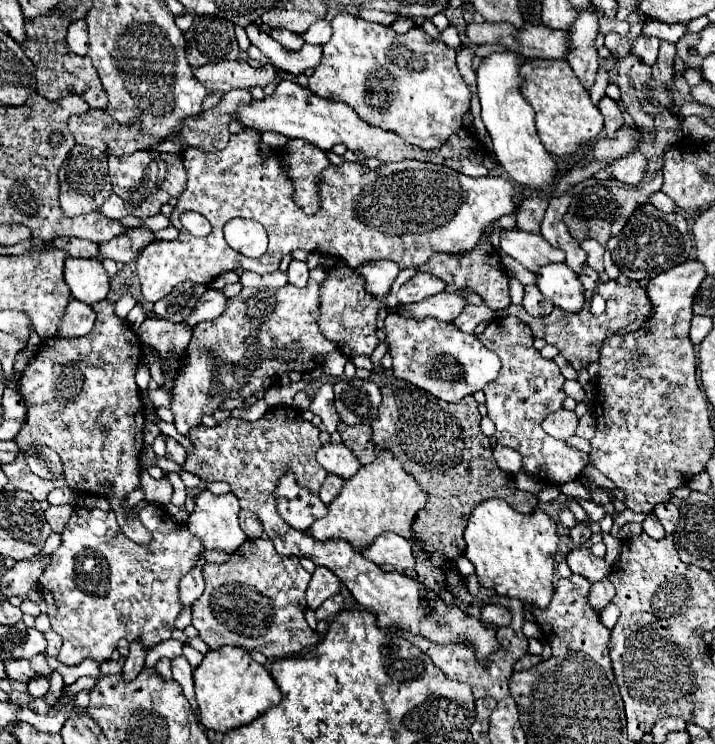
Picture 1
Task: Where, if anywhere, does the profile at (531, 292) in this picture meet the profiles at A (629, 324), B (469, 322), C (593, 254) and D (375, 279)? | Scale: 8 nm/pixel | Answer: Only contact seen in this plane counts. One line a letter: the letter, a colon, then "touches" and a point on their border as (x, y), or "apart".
A: touches (536, 316)
B: apart
C: apart
D: apart

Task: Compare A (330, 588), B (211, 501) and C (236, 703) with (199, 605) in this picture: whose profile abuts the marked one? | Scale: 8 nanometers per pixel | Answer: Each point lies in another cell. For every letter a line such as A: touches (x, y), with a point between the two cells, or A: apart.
A: touches (306, 590)
B: touches (239, 547)
C: touches (231, 646)

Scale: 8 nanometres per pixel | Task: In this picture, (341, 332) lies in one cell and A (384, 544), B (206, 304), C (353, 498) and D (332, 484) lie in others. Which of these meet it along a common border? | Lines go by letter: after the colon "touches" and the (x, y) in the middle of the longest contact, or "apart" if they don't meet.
A: apart
B: apart
C: apart
D: apart

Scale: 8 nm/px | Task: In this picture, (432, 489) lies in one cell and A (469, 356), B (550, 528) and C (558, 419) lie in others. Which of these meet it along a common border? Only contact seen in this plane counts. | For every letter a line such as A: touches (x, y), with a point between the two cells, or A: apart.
A: touches (428, 391)
B: touches (481, 503)
C: apart

